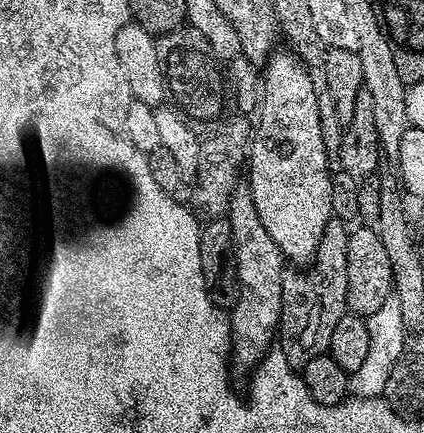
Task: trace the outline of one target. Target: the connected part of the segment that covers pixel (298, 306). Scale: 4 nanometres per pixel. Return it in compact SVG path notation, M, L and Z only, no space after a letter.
M330 219L311 262L300 270L293 269L281 281L281 326L279 349L295 369L303 369L311 357L326 354L339 317L347 314L347 241L350 228L346 220Z

